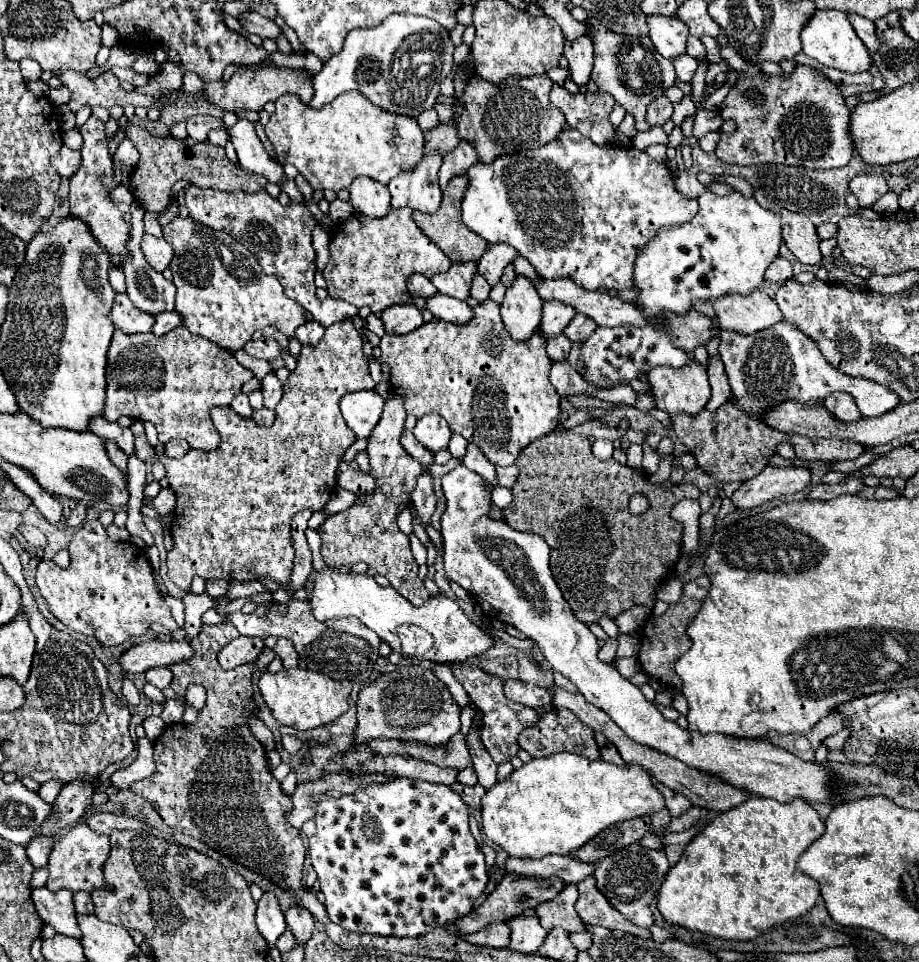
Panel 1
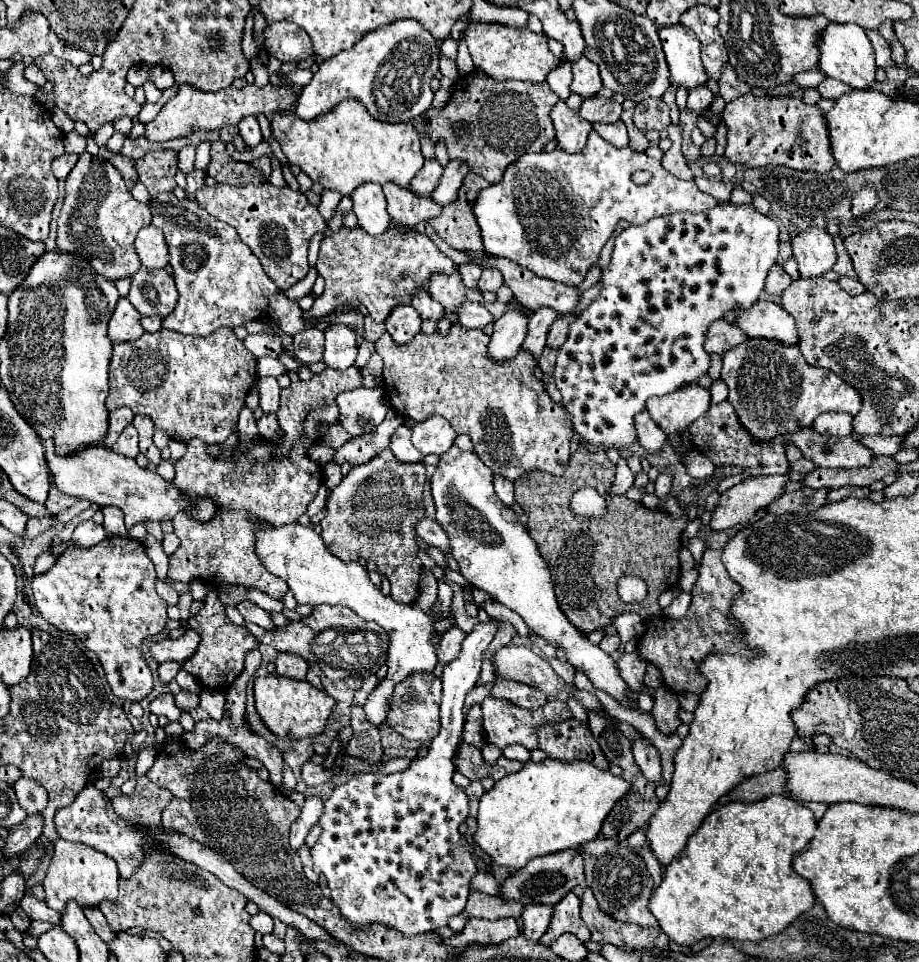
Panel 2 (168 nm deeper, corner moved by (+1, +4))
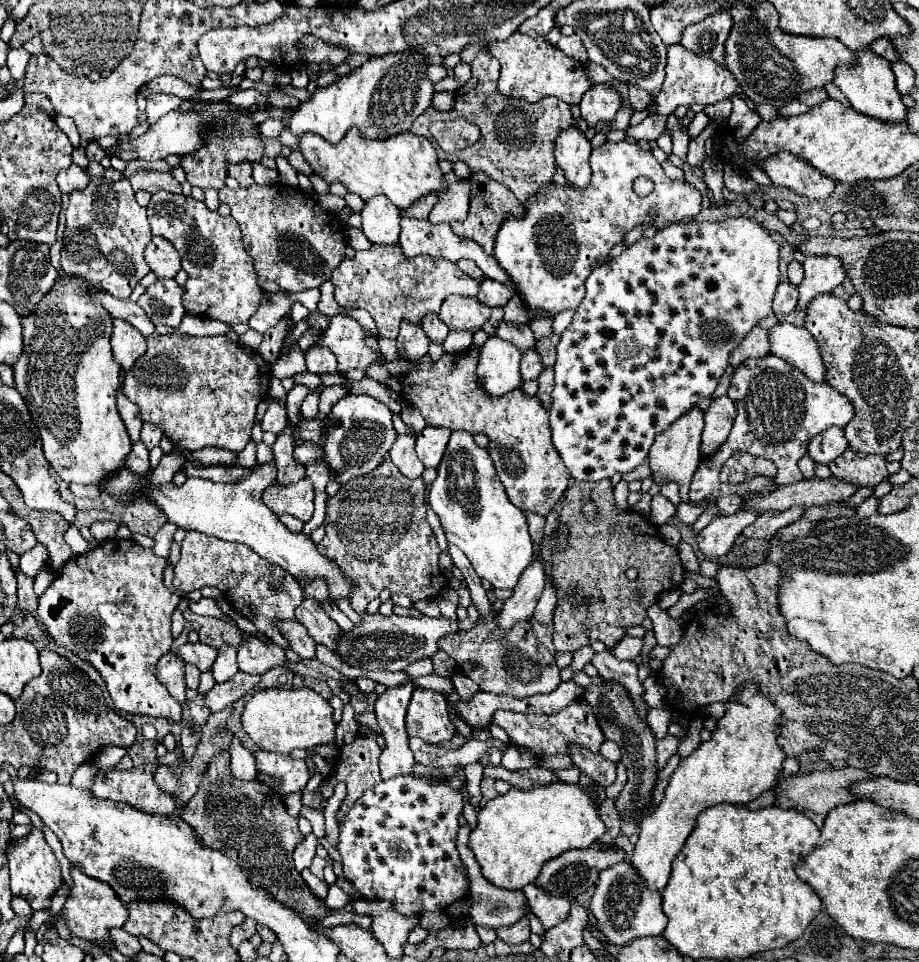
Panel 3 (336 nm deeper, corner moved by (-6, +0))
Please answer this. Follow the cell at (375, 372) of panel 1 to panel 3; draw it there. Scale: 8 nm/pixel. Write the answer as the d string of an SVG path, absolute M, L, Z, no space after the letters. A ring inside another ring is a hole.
M251 184L249 188L231 190L225 186L219 190L219 198L231 208L231 216L241 226L243 246L253 258L255 272L273 280L285 292L319 288L345 258L347 242L339 218L323 212L317 200L299 188Z

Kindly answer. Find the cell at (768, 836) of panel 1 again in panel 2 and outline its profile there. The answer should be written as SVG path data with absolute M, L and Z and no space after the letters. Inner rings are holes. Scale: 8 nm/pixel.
M768 796L758 802L730 802L710 812L694 836L690 836L688 846L666 866L664 880L652 894L648 910L654 914L666 936L680 946L692 946L702 938L758 942L782 932L814 904L810 882L794 872L792 858L812 840L816 828L818 822L814 812L788 796Z

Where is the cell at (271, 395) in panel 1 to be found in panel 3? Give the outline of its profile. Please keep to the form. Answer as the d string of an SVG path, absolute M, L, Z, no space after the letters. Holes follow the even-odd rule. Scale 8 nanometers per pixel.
M269 396L267 400L269 400L269 410L265 412L265 416L261 420L261 428L263 428L263 432L279 434L287 426L287 410L275 398Z

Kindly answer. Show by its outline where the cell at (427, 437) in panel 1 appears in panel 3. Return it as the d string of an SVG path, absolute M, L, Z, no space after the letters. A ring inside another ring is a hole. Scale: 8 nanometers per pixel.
M425 426L417 434L417 456L425 464L425 468L437 468L437 464L443 458L449 434L451 434L449 428L435 426Z

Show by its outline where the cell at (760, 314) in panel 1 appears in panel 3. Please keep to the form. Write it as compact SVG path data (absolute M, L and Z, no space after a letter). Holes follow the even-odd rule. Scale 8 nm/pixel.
M781 322L775 328L771 328L769 340L771 352L775 356L783 358L793 368L805 372L805 376L813 382L827 382L827 372L821 360L819 344L805 328Z

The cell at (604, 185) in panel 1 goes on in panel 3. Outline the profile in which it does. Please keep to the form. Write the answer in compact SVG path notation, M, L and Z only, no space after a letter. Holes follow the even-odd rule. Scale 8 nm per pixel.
M625 140L617 144L605 142L601 148L593 150L591 168L593 168L591 184L585 190L573 188L569 184L565 188L559 188L557 184L549 184L547 188L541 188L541 192L537 192L525 206L525 216L521 220L517 218L505 220L497 234L495 260L501 264L501 268L513 282L521 302L531 310L543 310L549 316L555 316L563 310L575 310L581 298L585 296L585 286L583 286L585 278L591 274L591 270L599 260L607 258L609 250L615 244L619 244L629 230L633 230L641 222L659 230L683 218L691 218L701 210L699 190L687 182L669 180L663 174L661 164L653 158L653 154L649 150L643 150L639 144L629 144ZM639 176L645 176L655 184L655 190L645 198L633 192L633 180ZM651 208L657 208L659 212L655 220L649 218Z

